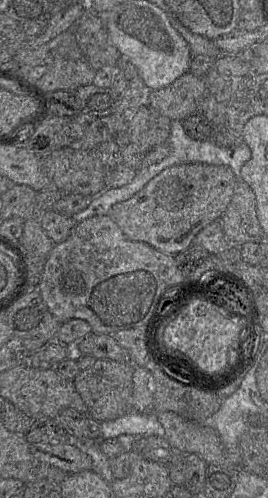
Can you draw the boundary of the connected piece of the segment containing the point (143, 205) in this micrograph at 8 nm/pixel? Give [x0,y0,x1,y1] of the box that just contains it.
[108,164,236,256]

